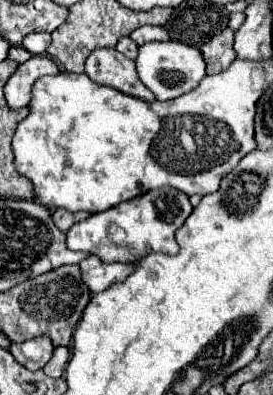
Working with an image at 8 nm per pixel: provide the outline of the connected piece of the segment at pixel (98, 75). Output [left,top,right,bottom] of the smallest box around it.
[86,49,154,101]

